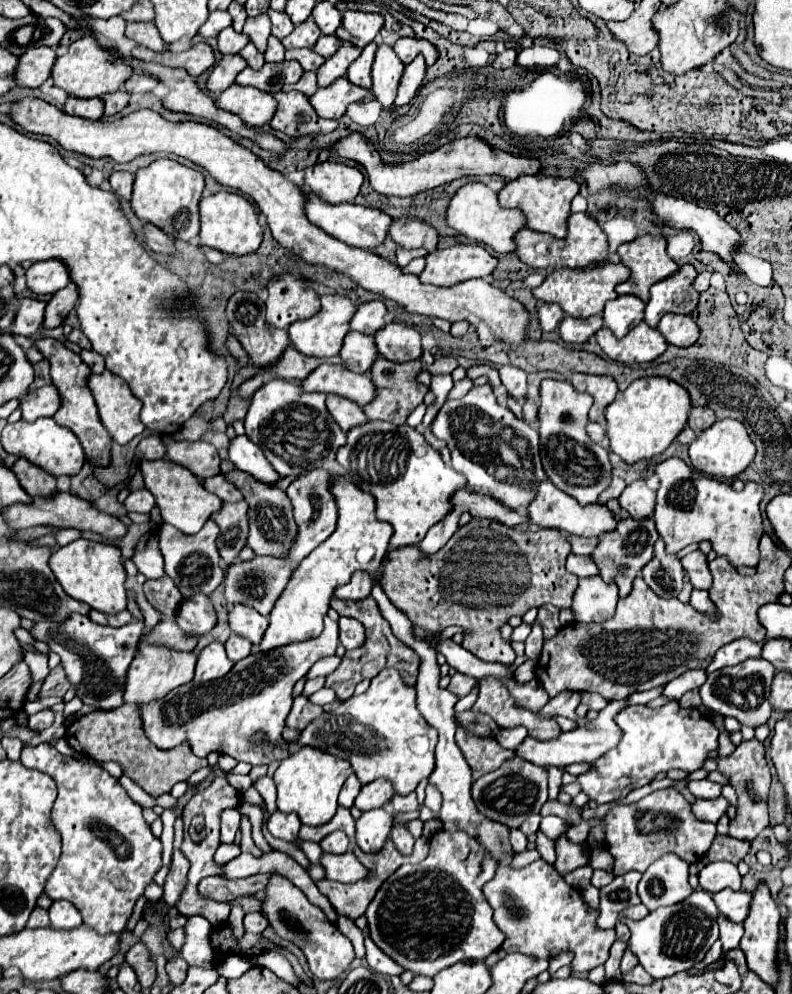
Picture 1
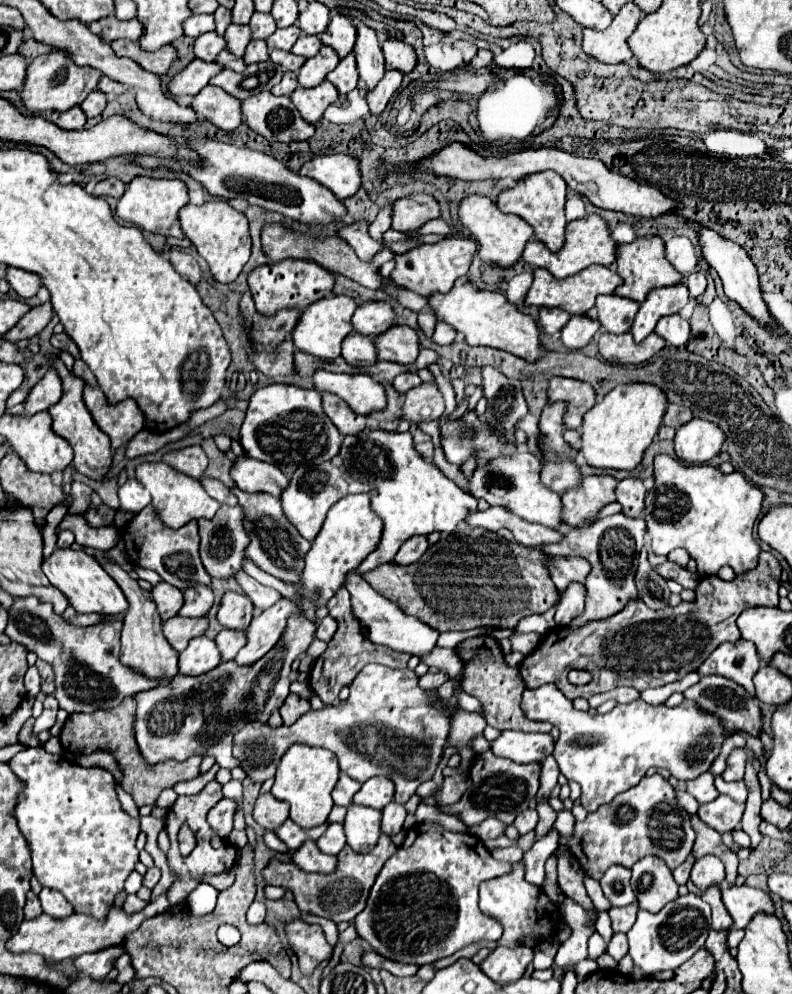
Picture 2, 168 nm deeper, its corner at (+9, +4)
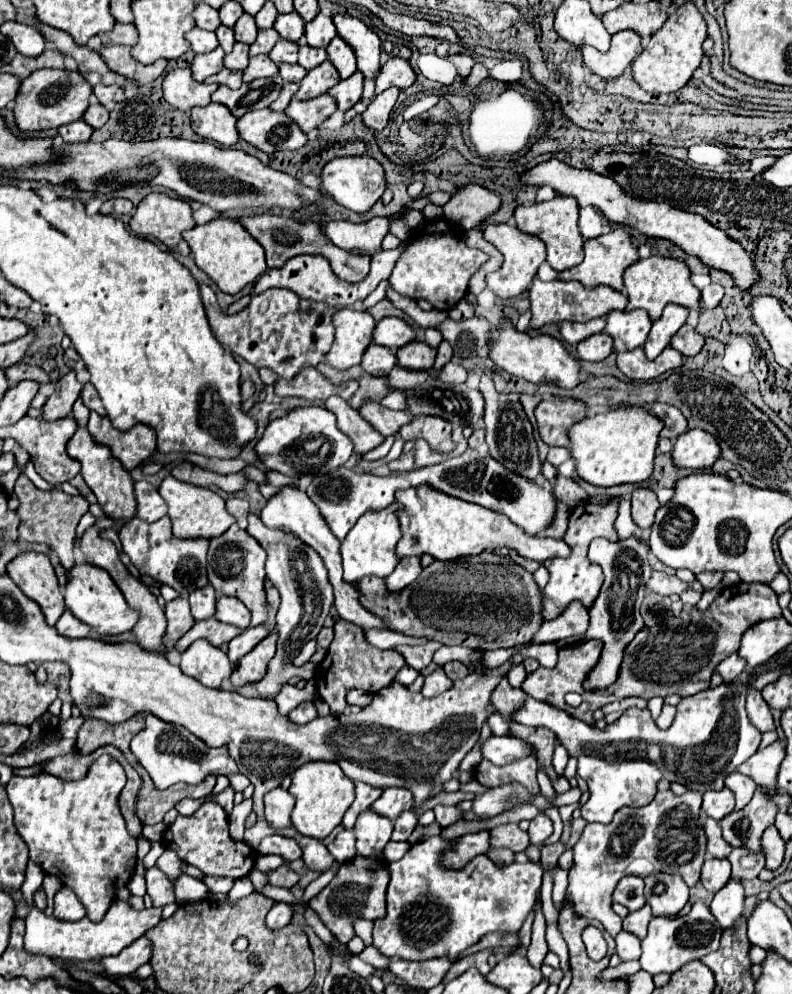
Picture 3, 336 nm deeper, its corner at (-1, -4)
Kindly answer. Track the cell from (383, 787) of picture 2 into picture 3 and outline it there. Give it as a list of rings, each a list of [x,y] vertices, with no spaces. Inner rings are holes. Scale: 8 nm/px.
[[[384,788],[382,796],[372,804],[372,810],[390,818],[390,820],[396,820],[402,812],[410,810],[414,806],[414,798],[412,798],[412,792],[406,790],[406,788]]]

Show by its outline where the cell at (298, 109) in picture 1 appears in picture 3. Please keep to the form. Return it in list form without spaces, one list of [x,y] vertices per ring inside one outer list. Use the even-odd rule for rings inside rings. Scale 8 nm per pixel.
[[[270,108],[246,112],[246,116],[236,122],[236,128],[242,140],[266,154],[296,150],[308,142],[306,134],[294,124],[294,120],[284,112],[272,112]]]

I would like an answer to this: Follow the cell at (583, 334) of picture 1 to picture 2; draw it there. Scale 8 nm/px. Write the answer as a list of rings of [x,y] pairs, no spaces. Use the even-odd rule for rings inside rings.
[[[572,316],[568,324],[562,328],[562,342],[570,350],[580,350],[594,338],[598,330],[598,320],[590,320],[588,316]]]

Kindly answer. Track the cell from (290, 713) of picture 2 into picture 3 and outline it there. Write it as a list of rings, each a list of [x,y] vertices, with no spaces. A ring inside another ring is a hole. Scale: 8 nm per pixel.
[[[302,702],[300,706],[296,706],[296,708],[288,714],[288,718],[290,718],[292,722],[296,722],[296,724],[306,724],[306,722],[314,720],[316,716],[318,716],[318,712],[316,712],[316,706],[314,706],[312,702]]]

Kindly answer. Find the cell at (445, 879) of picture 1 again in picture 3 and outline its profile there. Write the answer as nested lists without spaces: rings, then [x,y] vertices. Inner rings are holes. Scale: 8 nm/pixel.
[[[432,836],[424,842],[414,844],[404,858],[396,862],[388,862],[390,870],[390,884],[386,892],[386,904],[388,914],[374,922],[374,946],[388,958],[400,958],[400,960],[430,960],[436,956],[458,956],[466,948],[474,946],[484,934],[490,930],[498,932],[516,932],[520,930],[526,914],[536,902],[540,884],[542,884],[542,866],[526,862],[526,864],[508,864],[498,866],[488,856],[480,854],[476,856],[466,868],[462,870],[446,870],[440,866],[442,850],[450,846],[452,842],[442,840],[440,836]]]

